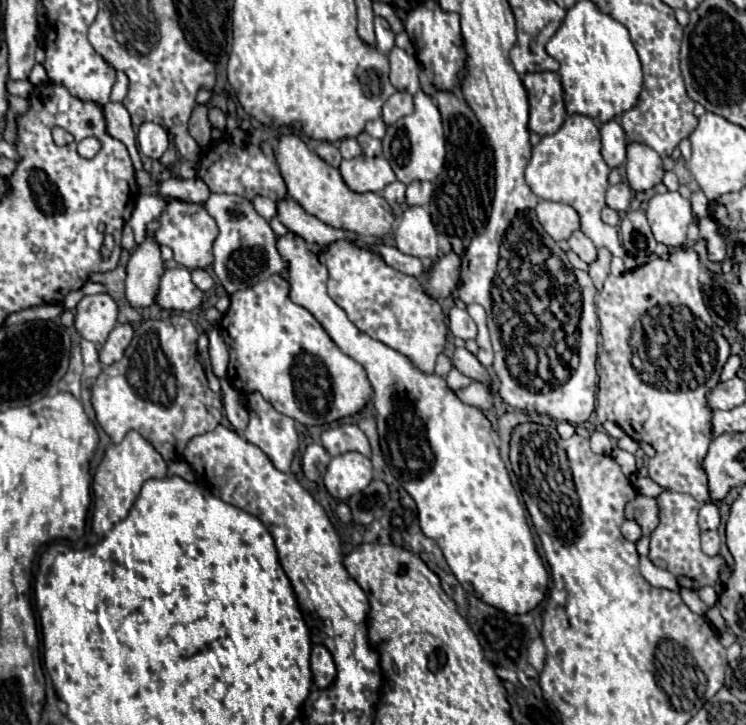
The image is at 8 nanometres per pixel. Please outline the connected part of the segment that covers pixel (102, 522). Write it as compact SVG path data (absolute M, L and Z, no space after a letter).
M132 430L126 434L126 438L120 444L110 444L106 448L100 466L94 472L94 482L92 482L92 490L94 490L92 530L98 534L98 538L103 539L106 531L128 516L128 510L132 508L146 480L164 478L164 476L166 476L164 458L138 432Z

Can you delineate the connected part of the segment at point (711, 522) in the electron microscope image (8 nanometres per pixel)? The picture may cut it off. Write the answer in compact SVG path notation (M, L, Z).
M714 502L702 504L698 524L700 524L700 530L712 530L712 528L718 528L718 524L720 524L720 512L718 512L718 506L716 506Z

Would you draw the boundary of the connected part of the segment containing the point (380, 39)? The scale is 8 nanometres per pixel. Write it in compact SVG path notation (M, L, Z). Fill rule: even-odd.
M376 16L374 26L376 26L376 48L390 52L390 48L394 48L394 32L390 30L390 24L384 18Z

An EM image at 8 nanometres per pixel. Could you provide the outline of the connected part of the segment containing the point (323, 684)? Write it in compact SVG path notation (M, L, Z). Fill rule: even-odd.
M322 644L312 646L310 668L312 668L312 674L314 674L314 684L318 688L328 688L336 678L336 666L334 666L332 654Z

